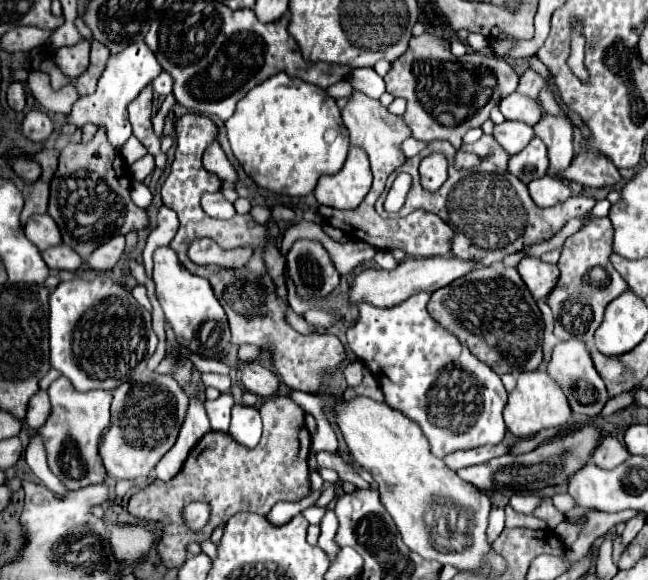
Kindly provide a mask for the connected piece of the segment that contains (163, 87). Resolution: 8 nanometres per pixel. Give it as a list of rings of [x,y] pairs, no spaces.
[[[162,71],[162,73],[152,81],[152,87],[154,87],[154,91],[156,91],[158,95],[166,97],[166,95],[172,93],[172,77]]]

